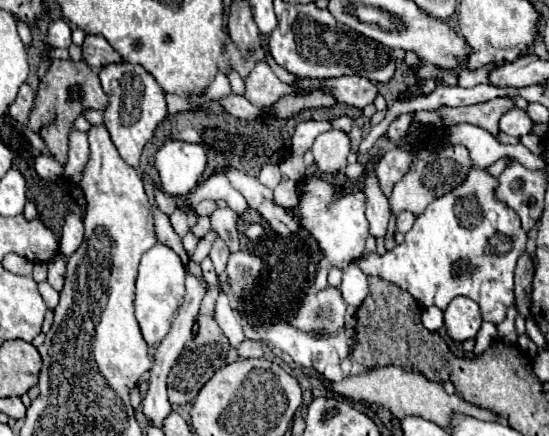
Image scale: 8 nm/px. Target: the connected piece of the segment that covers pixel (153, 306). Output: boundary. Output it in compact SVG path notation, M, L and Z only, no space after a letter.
M156 244L142 256L138 276L136 276L134 310L136 310L138 326L140 326L142 336L148 346L162 342L164 336L170 332L170 326L184 300L184 278L186 278L186 270L184 270L178 254L172 252L170 248L166 248L164 244Z

